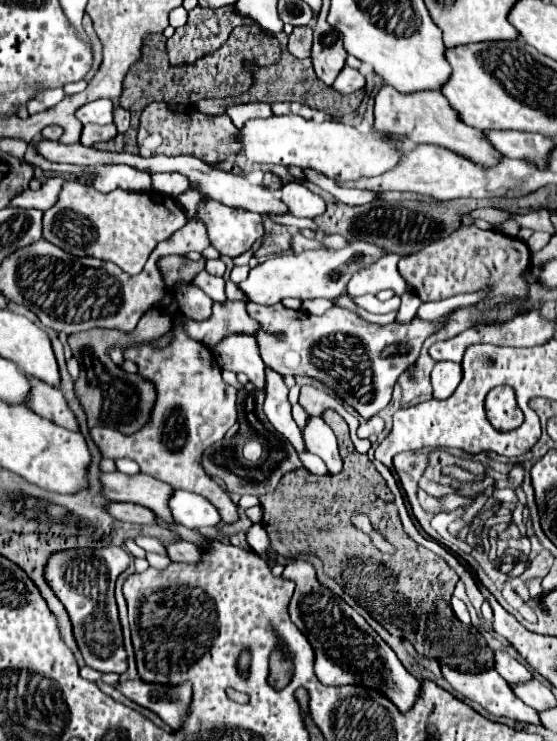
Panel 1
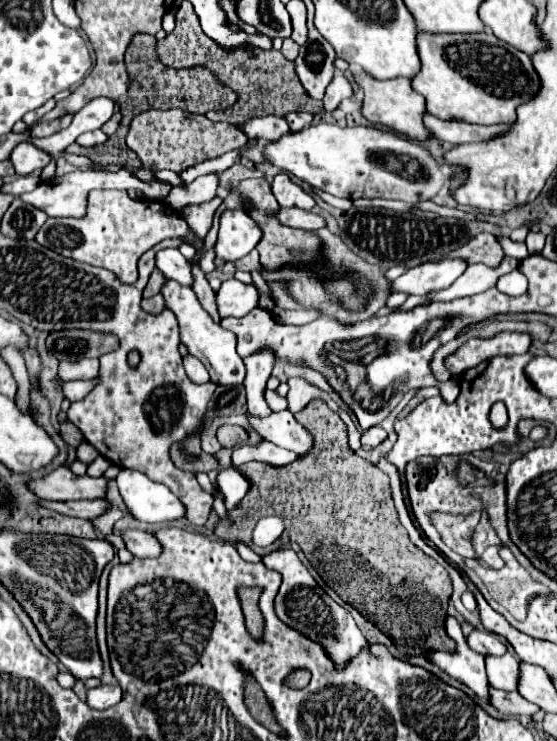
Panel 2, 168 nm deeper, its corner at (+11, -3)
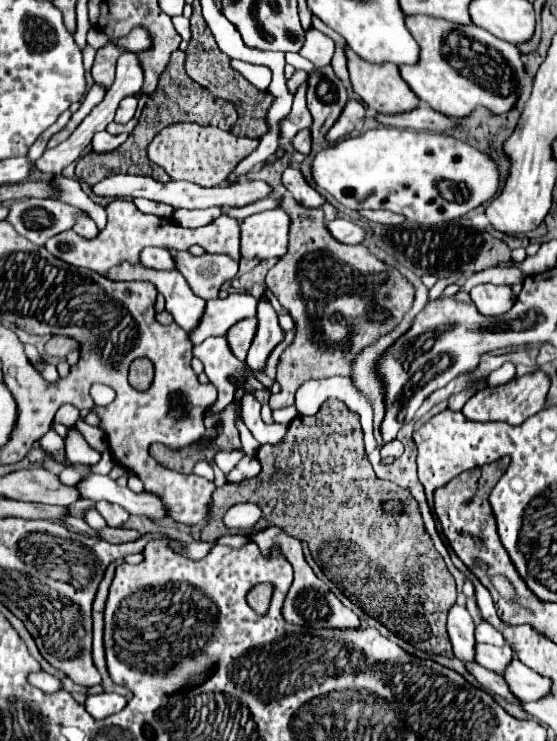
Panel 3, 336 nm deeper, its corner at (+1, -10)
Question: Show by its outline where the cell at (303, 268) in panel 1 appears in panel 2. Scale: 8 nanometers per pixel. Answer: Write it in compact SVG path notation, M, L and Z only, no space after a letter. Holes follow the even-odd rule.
M229 278L221 284L217 294L217 310L221 318L229 316L245 316L253 308L257 308L257 288L241 284L235 278Z

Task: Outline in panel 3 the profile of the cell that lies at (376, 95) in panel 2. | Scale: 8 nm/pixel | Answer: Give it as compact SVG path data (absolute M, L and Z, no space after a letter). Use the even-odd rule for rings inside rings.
M347 49L347 57L349 57L347 67L349 67L353 91L363 99L363 103L367 103L367 107L371 107L379 115L399 115L399 113L407 113L407 111L413 111L419 107L417 95L403 81L403 77L399 75L399 69L395 65L367 63L363 59L357 59L357 55L351 49Z

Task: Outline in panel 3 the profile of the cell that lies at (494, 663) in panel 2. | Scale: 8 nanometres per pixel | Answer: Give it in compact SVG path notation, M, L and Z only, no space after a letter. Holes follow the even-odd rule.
M477 645L477 655L475 655L475 661L489 669L489 671L495 671L497 675L503 677L505 669L509 667L513 659L513 649L509 645L505 647L493 647L493 645Z

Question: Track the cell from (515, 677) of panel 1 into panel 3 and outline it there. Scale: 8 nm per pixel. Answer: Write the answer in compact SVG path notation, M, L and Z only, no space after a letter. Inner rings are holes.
M481 623L481 625L477 625L477 629L475 629L475 641L477 643L489 643L489 645L499 645L499 647L503 647L505 645L505 639L503 639L503 635L495 629L495 627L491 627L489 623Z

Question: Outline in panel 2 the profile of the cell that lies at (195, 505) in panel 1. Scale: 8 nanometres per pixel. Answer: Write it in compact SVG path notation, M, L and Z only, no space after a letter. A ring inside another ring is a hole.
M121 470L117 486L125 508L141 522L169 522L185 516L185 506L169 488L137 470Z

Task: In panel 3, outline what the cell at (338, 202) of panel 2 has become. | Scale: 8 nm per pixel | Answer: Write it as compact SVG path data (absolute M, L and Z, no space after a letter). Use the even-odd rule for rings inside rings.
M378 209L378 210L361 210L359 211L361 216L364 218L374 221L377 223L381 223L383 225L400 225L405 221L405 217L392 213L389 210Z

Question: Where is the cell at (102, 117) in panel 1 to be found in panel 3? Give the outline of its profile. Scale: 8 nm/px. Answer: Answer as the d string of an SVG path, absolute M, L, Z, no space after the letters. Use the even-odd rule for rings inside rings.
M131 95L131 97L125 97L121 103L119 103L119 109L115 113L115 123L127 123L133 115L135 115L135 109L137 109L137 97Z

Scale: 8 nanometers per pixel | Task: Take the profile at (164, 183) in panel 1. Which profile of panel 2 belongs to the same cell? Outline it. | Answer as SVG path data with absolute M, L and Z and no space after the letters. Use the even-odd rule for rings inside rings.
M249 140L245 148L233 150L233 152L229 152L229 154L221 156L221 158L207 160L207 162L203 162L203 164L197 164L197 166L193 166L191 170L187 168L187 170L181 172L179 176L189 184L189 182L193 182L195 178L199 178L199 176L203 176L203 174L211 174L211 172L213 172L213 174L221 174L223 170L227 170L229 166L233 166L235 162L241 160L241 152L243 152L243 150L249 150L249 148L255 148L255 146L257 146L257 140Z

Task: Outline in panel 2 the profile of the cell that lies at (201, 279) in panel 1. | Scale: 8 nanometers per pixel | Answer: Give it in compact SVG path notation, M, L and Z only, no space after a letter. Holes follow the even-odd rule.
M165 248L159 250L155 254L155 262L157 268L171 280L177 280L183 286L191 286L193 284L193 276L191 276L191 264L183 258L183 254L177 248Z

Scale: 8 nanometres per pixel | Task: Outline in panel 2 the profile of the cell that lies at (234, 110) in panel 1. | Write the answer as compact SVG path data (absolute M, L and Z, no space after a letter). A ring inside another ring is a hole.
M263 116L249 120L247 124L241 126L241 130L247 134L247 138L263 138L269 142L279 140L281 136L285 136L285 132L291 132L287 120L279 116Z

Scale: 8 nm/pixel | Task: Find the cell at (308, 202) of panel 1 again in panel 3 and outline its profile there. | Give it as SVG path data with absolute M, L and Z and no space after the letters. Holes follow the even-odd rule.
M289 167L285 173L283 173L283 185L285 189L293 195L293 199L303 205L303 207L309 207L309 209L317 209L325 203L325 199L303 179L301 171L299 169L293 169Z

